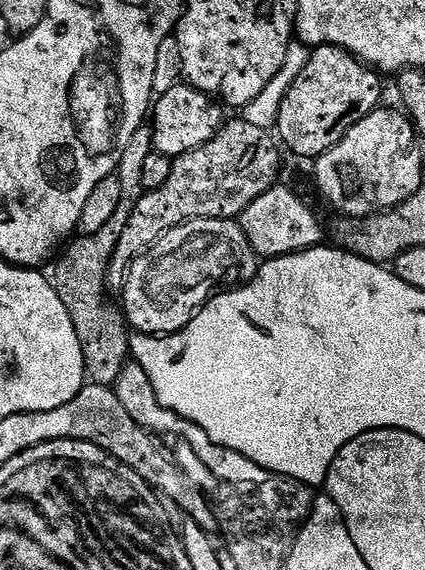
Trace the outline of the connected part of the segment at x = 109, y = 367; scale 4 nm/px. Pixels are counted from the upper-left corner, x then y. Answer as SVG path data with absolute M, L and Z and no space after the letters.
M123 195L120 207L112 214L112 219L100 227L100 231L92 231L75 236L65 246L62 257L62 277L70 284L70 293L66 297L66 305L74 320L82 350L86 356L87 374L95 382L114 383L125 368L131 356L131 330L123 310L106 298L106 281L110 277L110 260L116 251L118 236L128 227L128 219L134 210L134 201Z

